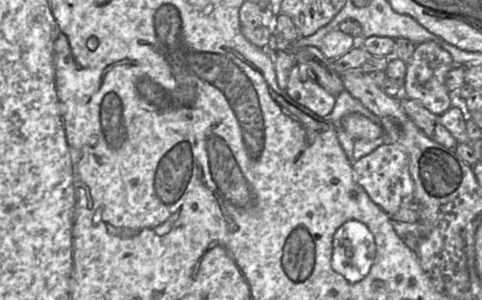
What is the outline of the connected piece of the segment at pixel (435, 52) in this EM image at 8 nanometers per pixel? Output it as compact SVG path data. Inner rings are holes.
M434 41L417 44L412 58L406 63L403 95L415 100L435 115L441 116L455 103L455 97L448 91L445 84L447 72L455 66L451 55Z

